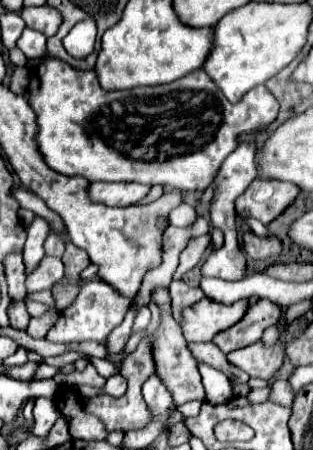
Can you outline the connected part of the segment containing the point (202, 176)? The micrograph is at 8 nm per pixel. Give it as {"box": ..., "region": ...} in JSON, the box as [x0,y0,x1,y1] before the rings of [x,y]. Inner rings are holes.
{"box":[30,58,278,190],"region":[[[48,58],[30,76],[30,106],[38,122],[38,146],[46,164],[64,176],[82,176],[88,182],[140,182],[162,184],[178,190],[206,190],[224,158],[236,150],[238,136],[252,126],[270,124],[278,116],[278,102],[260,84],[240,102],[230,104],[204,70],[194,70],[180,80],[132,90],[104,90],[94,70],[76,70],[58,58]]]}

